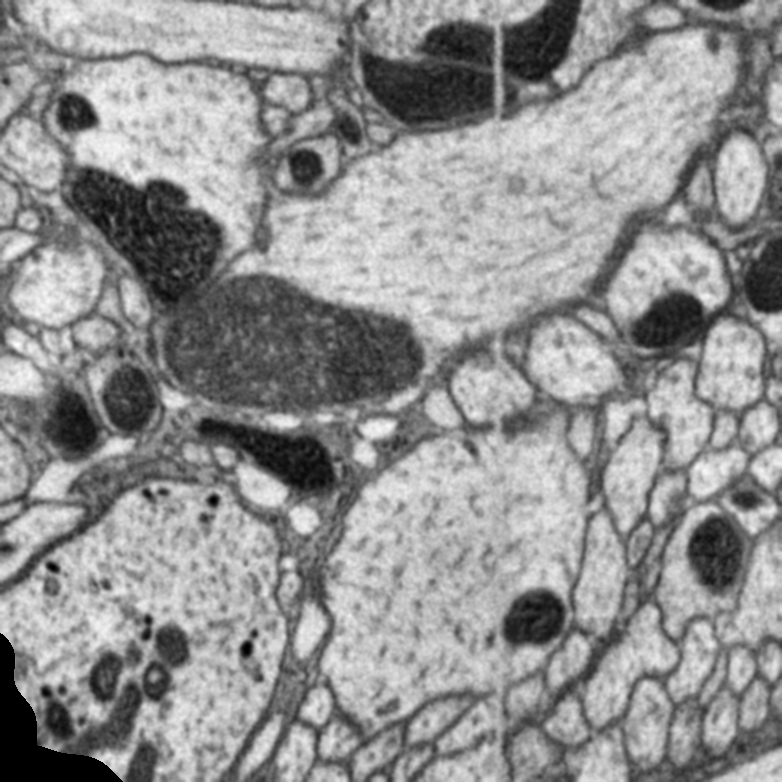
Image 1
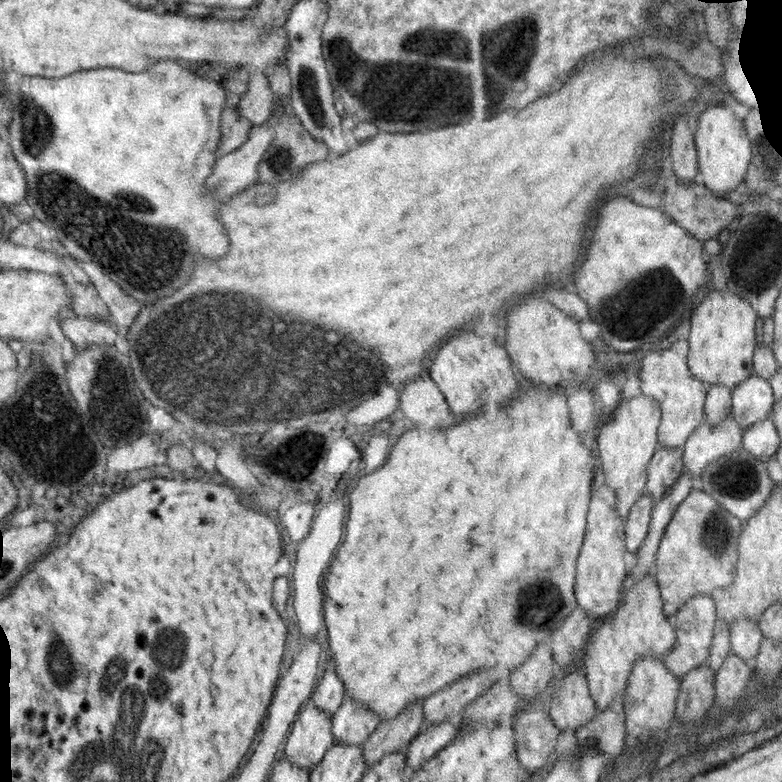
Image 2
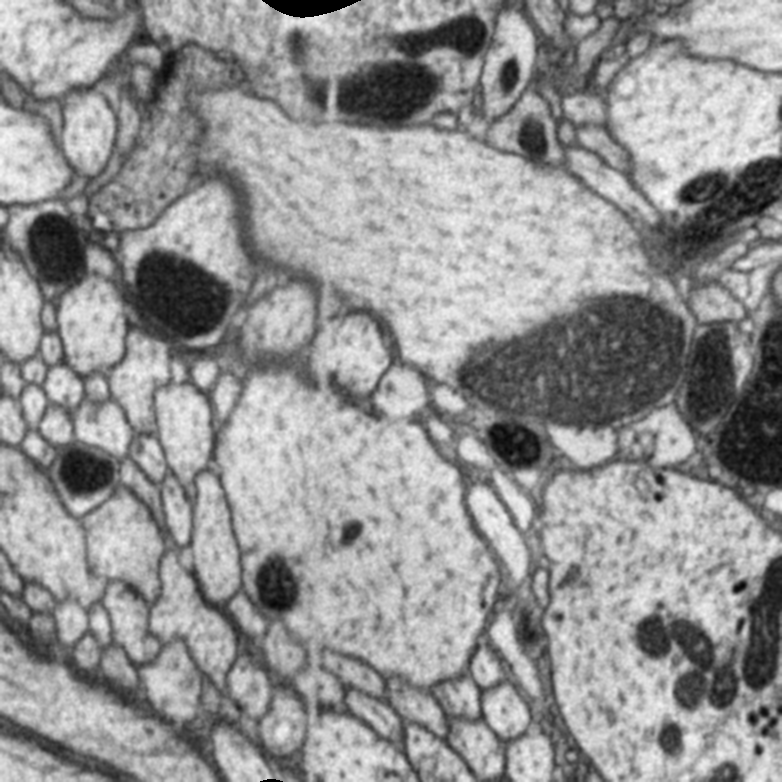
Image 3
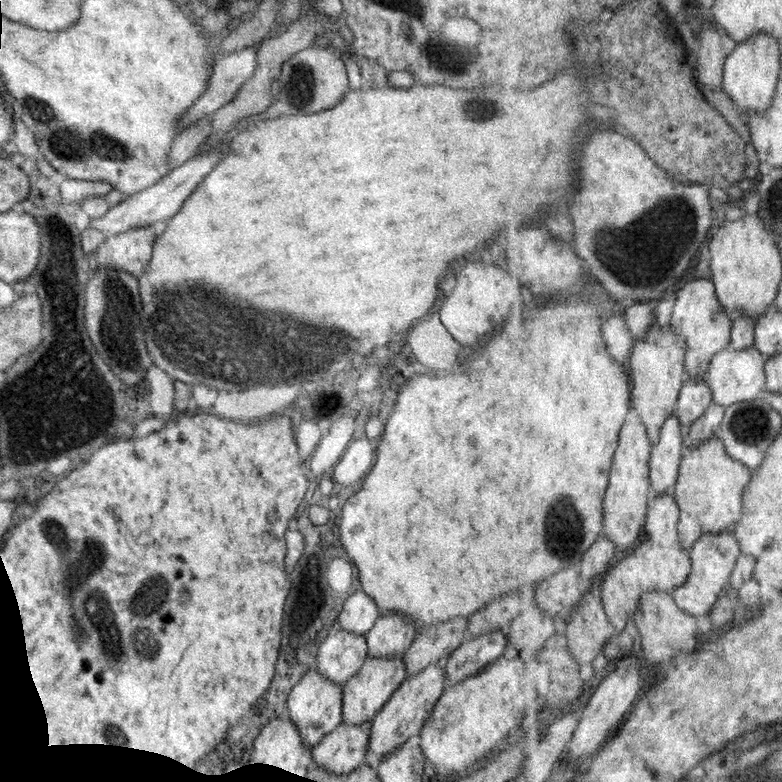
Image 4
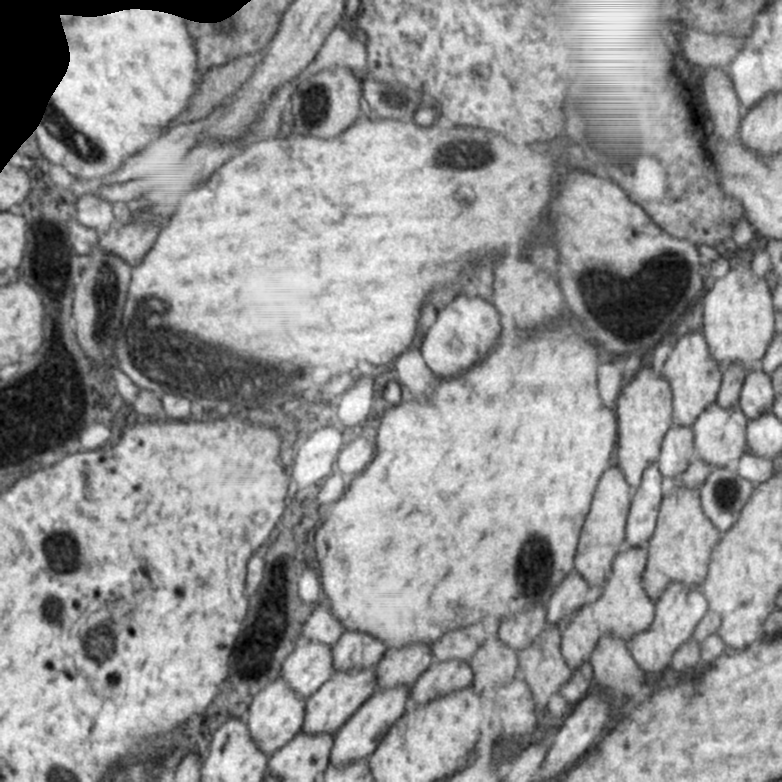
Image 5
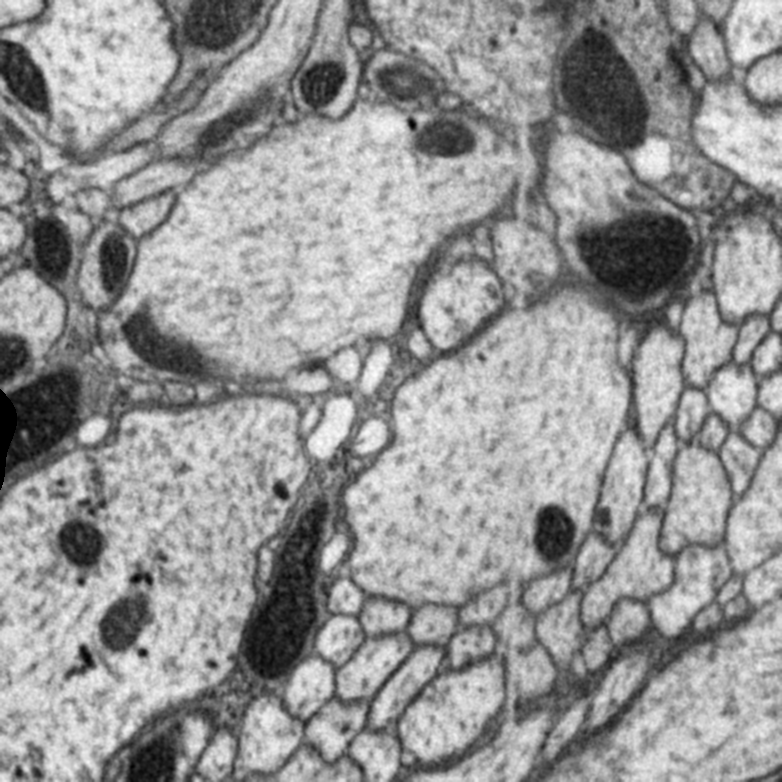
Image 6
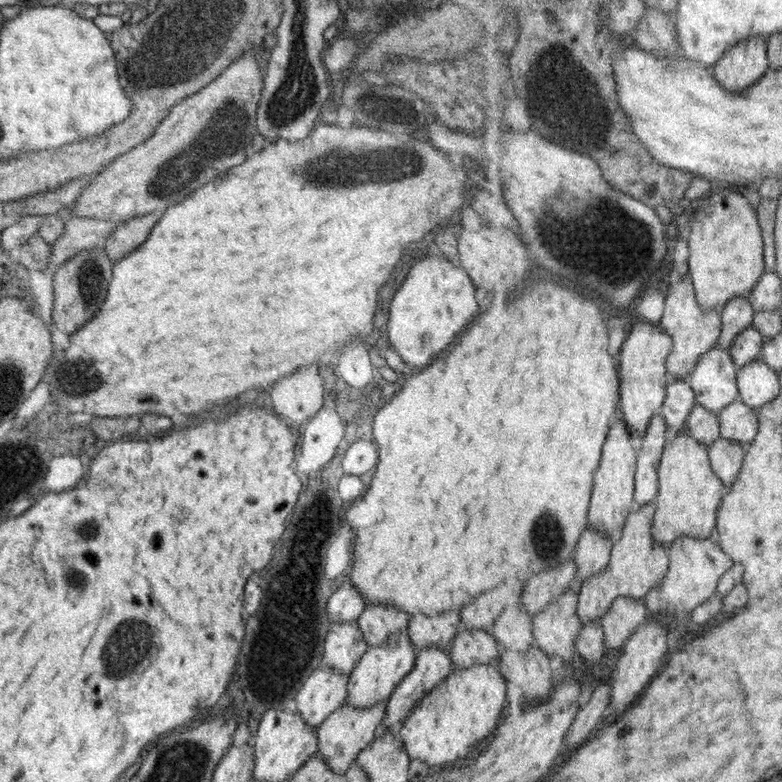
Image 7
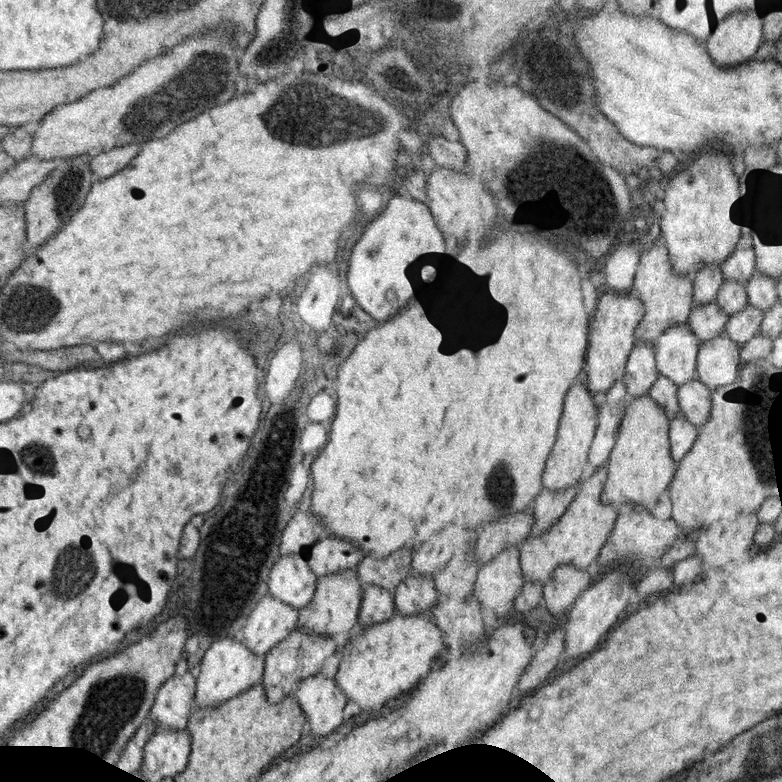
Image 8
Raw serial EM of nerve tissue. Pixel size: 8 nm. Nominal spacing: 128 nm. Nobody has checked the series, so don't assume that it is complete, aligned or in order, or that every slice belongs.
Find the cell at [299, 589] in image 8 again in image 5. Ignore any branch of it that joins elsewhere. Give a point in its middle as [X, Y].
[311, 665]

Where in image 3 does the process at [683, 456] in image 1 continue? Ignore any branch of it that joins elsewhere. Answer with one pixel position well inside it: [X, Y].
[129, 383]

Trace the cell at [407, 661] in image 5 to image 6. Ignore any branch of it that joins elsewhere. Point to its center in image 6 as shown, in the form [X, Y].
[430, 624]

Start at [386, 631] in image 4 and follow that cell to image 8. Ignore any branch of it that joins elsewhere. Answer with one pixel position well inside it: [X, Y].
[331, 554]

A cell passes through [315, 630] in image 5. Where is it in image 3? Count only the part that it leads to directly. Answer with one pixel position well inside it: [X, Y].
[484, 667]

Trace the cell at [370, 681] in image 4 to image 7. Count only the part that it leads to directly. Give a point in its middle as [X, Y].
[382, 668]

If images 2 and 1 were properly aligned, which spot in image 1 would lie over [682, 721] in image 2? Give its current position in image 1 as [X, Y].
[674, 729]

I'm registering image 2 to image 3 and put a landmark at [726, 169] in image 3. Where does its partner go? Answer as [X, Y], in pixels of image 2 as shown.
[85, 176]

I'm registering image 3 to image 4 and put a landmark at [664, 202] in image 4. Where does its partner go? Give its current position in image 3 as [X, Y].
[175, 240]

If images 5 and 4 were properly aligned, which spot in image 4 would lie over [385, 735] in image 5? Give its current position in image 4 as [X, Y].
[430, 695]

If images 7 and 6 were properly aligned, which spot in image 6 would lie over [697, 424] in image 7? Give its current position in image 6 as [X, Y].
[709, 418]

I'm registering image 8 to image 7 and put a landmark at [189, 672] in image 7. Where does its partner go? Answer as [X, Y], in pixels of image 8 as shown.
[131, 611]

